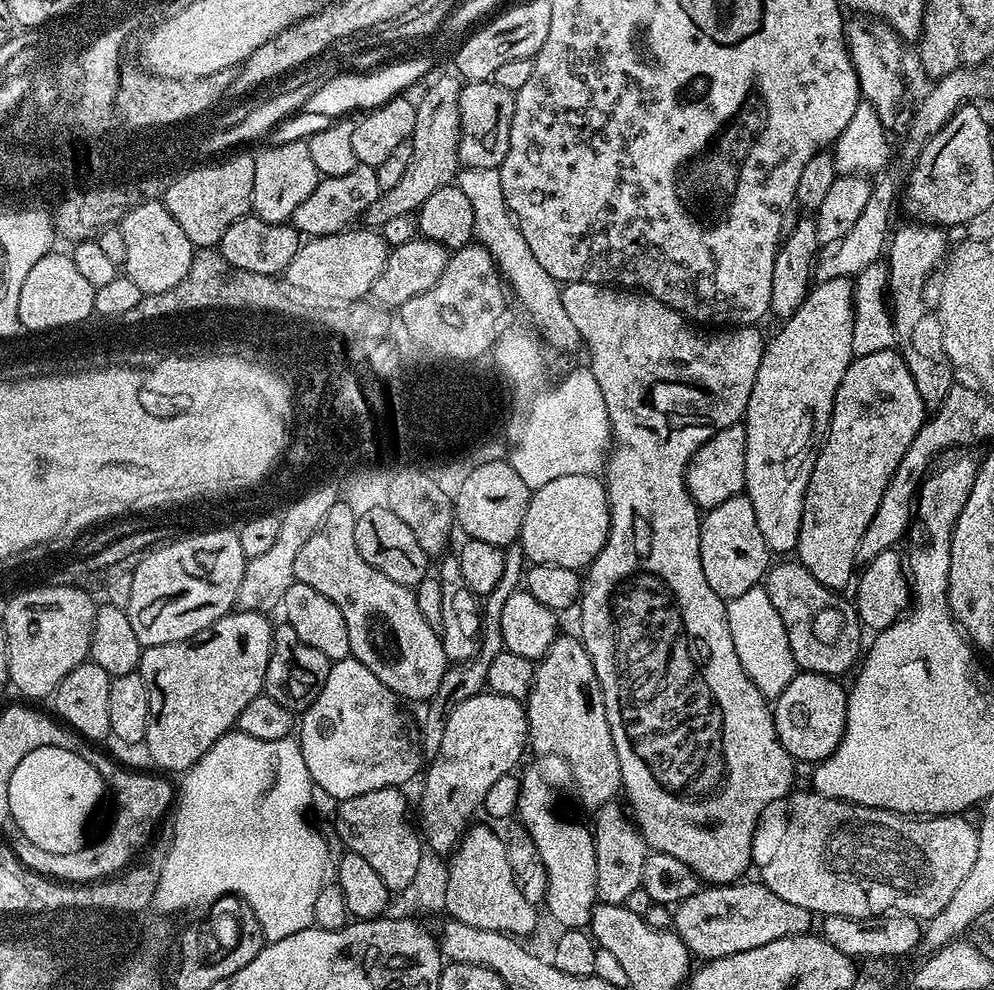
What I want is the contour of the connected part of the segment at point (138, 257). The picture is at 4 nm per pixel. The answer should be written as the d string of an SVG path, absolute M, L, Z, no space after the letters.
M159 199L146 200L144 204L134 206L124 215L124 219L118 226L122 230L122 239L126 242L126 258L122 265L122 272L138 285L138 290L142 290L150 296L157 296L178 286L178 282L182 282L182 278L186 278L192 265L194 245L190 242L190 238L186 238L186 230L182 230L182 226L178 226L178 222L174 222L170 210L163 202Z

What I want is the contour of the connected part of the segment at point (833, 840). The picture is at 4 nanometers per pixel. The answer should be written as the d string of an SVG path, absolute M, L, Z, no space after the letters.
M797 791L791 795L790 800L796 804L796 816L790 814L792 828L788 828L788 836L784 836L784 844L780 844L780 852L776 852L776 860L768 864L768 876L761 880L770 891L778 894L780 898L791 902L796 906L802 906L808 912L820 916L879 916L881 914L903 914L913 918L930 918L950 902L954 890L962 886L966 874L970 874L970 869L974 866L974 858L978 858L978 831L975 827L963 821L960 814L950 816L930 816L927 818L917 818L915 816L905 816L898 812L887 812L884 808L867 808L861 804L851 805L847 801L826 799L815 792Z

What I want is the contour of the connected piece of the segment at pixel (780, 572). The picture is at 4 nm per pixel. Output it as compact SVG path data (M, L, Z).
M799 562L773 563L762 581L762 587L768 591L770 602L774 602L774 610L778 610L778 618L782 618L782 626L786 626L790 650L797 669L840 678L843 677L843 672L851 673L857 667L862 656L862 648L860 652L862 625L860 617L856 615L855 607L851 603L844 604L843 598L840 597L843 595L839 591L822 586L822 582L818 582L818 578L814 578L814 574L810 574L810 570L806 570Z

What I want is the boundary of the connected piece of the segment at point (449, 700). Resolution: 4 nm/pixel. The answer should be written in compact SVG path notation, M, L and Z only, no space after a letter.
M519 543L509 544L504 548L504 565L502 566L502 578L498 578L498 586L490 595L483 597L482 615L480 618L480 648L470 658L461 664L449 663L447 670L442 674L442 682L438 690L427 701L428 713L424 716L424 729L418 732L418 740L422 745L425 757L431 758L436 755L438 746L442 746L442 733L446 731L446 718L454 714L454 706L466 702L466 698L474 698L479 692L485 691L486 674L490 671L490 662L498 658L498 654L505 651L504 639L502 638L502 606L506 606L506 598L510 594L521 591L526 580L526 557Z

